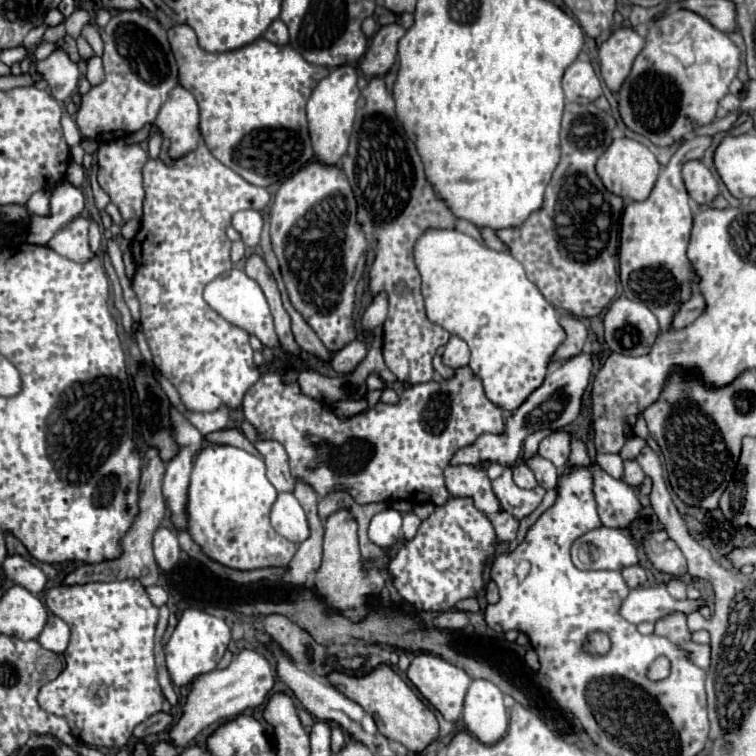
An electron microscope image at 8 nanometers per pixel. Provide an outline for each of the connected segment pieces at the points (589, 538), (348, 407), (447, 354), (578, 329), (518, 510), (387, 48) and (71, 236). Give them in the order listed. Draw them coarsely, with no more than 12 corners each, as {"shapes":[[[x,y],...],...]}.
{"shapes":[[[598,527],[572,545],[578,569],[638,565],[618,529]],[[338,401],[334,413],[340,419],[358,415],[366,407],[362,401]],[[452,335],[446,343],[442,361],[452,367],[464,367],[470,349],[464,339]],[[564,315],[560,325],[566,341],[554,361],[578,355],[588,339],[588,329],[578,317]],[[512,479],[492,487],[504,511],[530,515],[546,493],[540,485],[520,489]],[[398,23],[380,27],[360,63],[364,75],[384,75],[396,59]],[[76,217],[48,247],[72,261],[88,261],[86,217]]]}

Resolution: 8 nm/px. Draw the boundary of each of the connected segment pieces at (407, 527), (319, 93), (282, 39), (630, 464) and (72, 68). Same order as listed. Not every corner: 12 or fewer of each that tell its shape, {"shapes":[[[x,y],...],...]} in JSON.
{"shapes":[[[414,512],[404,513],[402,532],[405,540],[416,535],[420,519]],[[330,71],[306,111],[316,159],[334,165],[352,131],[358,71]],[[276,19],[264,37],[276,45],[288,43],[288,27]],[[634,459],[624,461],[624,481],[638,487],[644,471]],[[64,49],[36,61],[56,101],[78,87],[80,69]]]}

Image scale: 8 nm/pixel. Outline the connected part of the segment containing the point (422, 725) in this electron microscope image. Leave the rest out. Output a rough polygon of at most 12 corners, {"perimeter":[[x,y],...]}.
{"perimeter":[[390,665],[326,675],[378,731],[420,753],[438,721]]}

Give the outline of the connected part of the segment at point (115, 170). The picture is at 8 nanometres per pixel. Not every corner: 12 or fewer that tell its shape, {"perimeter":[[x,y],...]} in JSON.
{"perimeter":[[98,147],[98,183],[124,221],[140,219],[148,151]]}

